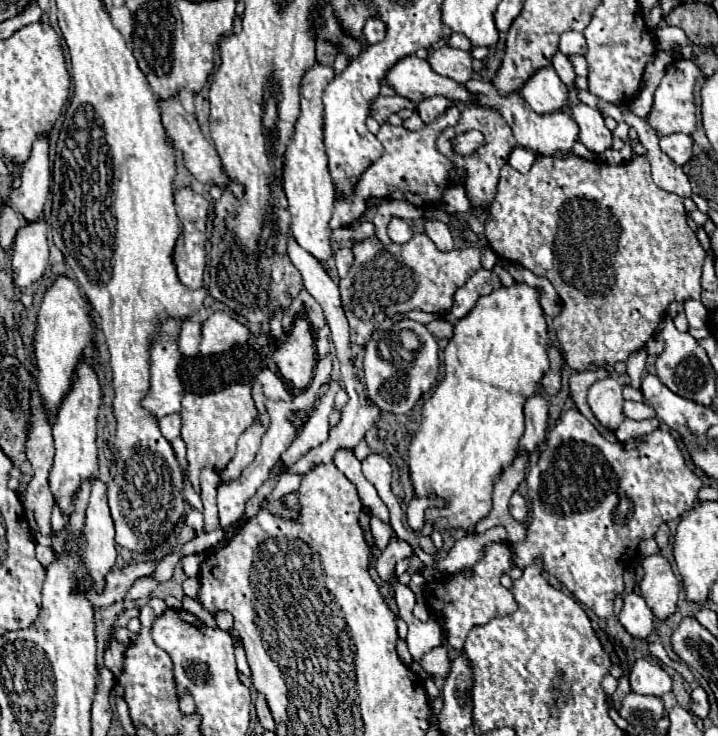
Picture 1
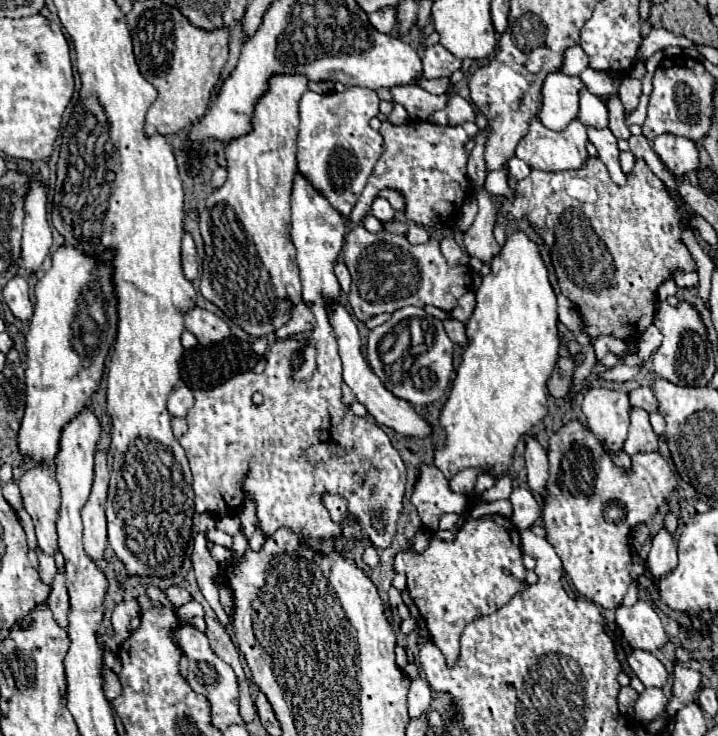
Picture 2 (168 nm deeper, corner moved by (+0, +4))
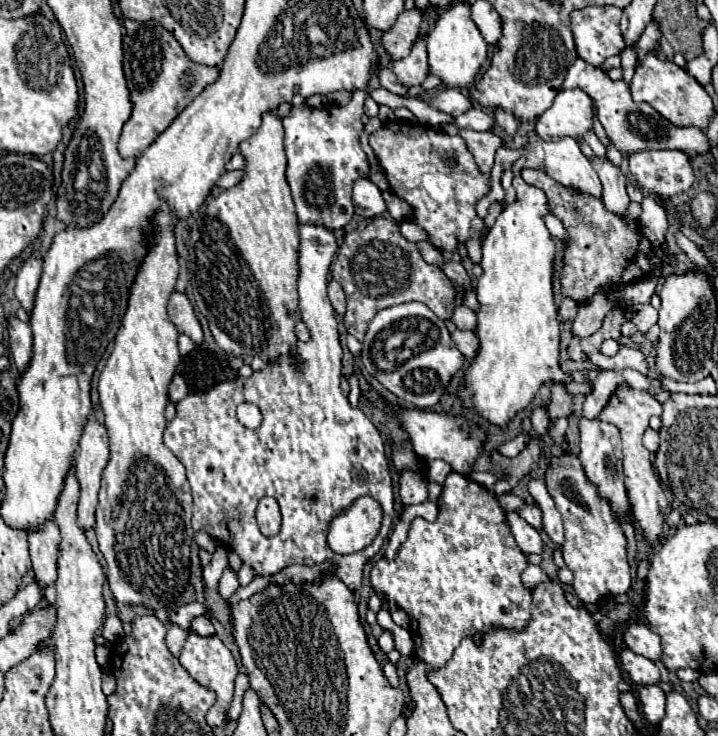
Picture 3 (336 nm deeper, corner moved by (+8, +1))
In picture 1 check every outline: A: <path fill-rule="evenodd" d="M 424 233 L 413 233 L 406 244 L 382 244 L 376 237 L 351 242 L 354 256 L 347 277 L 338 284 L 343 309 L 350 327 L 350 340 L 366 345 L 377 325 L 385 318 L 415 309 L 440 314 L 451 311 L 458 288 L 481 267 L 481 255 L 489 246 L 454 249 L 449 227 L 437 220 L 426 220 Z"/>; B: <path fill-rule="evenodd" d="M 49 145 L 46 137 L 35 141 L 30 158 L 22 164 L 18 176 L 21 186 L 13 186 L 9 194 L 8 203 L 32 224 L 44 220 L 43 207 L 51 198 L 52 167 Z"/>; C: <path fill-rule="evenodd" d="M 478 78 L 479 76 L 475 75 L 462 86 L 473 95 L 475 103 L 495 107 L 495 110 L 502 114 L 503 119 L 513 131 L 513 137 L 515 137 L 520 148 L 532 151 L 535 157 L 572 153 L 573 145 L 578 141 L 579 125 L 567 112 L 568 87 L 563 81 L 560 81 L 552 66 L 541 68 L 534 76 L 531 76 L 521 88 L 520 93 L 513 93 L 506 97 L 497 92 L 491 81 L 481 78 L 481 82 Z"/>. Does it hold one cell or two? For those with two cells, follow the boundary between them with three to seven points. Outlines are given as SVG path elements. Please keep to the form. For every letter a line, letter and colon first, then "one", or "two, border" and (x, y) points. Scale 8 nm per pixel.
A: two, border (424, 232), (441, 251), (453, 249)
B: one
C: two, border (520, 93), (523, 100), (536, 113), (548, 114), (566, 110)

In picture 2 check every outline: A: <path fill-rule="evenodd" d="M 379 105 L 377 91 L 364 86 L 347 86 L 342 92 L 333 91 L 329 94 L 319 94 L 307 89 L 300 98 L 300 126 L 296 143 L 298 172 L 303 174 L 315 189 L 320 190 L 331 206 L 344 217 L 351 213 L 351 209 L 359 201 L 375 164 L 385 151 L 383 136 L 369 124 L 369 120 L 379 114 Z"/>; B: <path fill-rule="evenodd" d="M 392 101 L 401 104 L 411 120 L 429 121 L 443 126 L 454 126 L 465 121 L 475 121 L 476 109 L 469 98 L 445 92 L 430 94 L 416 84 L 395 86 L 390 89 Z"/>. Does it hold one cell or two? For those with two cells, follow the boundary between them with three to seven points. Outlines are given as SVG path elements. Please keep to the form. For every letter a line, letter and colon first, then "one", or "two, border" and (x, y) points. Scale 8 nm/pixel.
A: one
B: two, border (452, 94), (442, 108), (432, 112), (427, 117), (428, 120)

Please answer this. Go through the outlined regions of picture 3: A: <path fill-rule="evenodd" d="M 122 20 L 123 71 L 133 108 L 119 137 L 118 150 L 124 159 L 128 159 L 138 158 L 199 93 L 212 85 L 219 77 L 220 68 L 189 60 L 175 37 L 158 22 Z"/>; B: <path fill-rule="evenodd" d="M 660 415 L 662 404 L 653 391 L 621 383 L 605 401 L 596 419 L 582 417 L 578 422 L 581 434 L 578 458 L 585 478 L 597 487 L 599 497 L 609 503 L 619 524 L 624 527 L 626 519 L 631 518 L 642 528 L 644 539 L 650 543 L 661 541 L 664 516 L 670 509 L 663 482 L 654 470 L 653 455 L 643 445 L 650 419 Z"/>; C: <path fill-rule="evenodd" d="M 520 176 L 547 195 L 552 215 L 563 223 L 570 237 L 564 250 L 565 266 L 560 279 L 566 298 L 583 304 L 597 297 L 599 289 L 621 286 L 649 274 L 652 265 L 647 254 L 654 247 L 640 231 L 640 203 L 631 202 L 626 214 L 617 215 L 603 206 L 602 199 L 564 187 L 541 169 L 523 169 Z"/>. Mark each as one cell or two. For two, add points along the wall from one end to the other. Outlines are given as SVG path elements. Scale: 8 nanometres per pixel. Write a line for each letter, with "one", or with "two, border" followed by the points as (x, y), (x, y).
A: one
B: two, border (596, 419), (608, 422), (618, 430), (621, 442), (623, 482), (634, 520)
C: one

